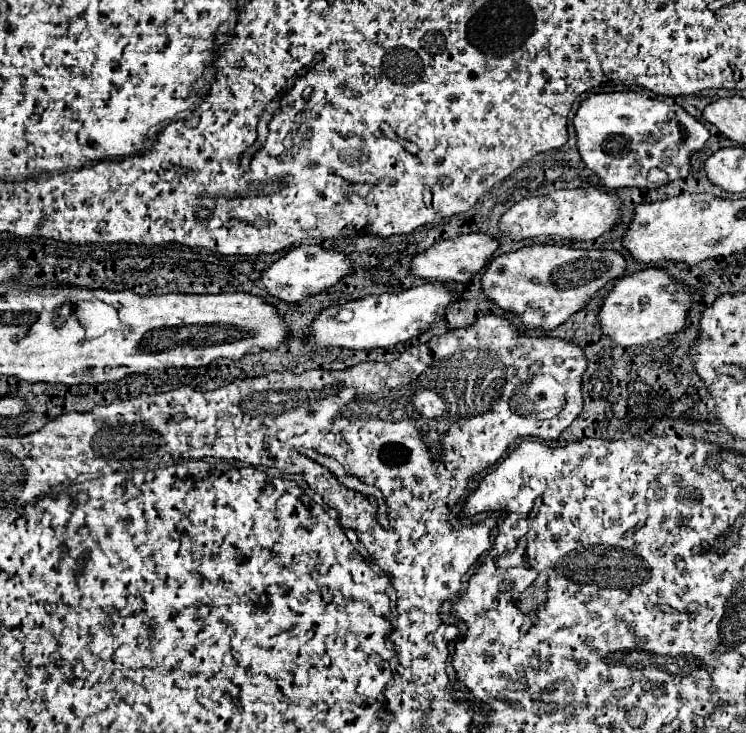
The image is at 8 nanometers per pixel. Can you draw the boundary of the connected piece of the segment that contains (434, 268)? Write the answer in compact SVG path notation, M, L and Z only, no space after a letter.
M485 234L457 236L453 240L437 242L431 248L427 248L425 252L413 256L409 270L413 276L425 278L429 282L467 282L467 280L471 280L471 276L475 272L479 272L485 266L487 258L495 252L497 246L499 246L499 242L493 240L491 236L485 236Z

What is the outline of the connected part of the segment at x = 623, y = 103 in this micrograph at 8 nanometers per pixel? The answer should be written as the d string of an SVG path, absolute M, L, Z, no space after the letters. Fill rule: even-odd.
M639 92L591 94L581 102L573 124L583 162L607 188L645 188L651 168L665 170L669 180L685 178L691 154L699 152L709 140L709 130L679 104L653 100Z

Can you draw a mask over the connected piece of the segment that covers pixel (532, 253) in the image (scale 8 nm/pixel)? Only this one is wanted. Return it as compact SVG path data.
M535 244L535 246L525 246L511 254L497 256L481 276L481 290L491 304L519 316L521 324L527 330L541 328L543 332L551 332L553 328L563 324L571 314L581 310L605 284L621 278L625 268L627 268L625 258L615 250L575 250L563 244L561 246Z

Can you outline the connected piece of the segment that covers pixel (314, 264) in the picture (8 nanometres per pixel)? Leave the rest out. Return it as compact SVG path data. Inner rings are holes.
M303 244L303 246L289 250L285 256L281 256L269 268L265 268L261 272L259 280L271 296L285 300L285 302L299 302L299 300L305 300L311 294L319 294L325 288L337 284L349 272L351 272L351 262L347 260L347 256L343 252L323 250L319 246Z

